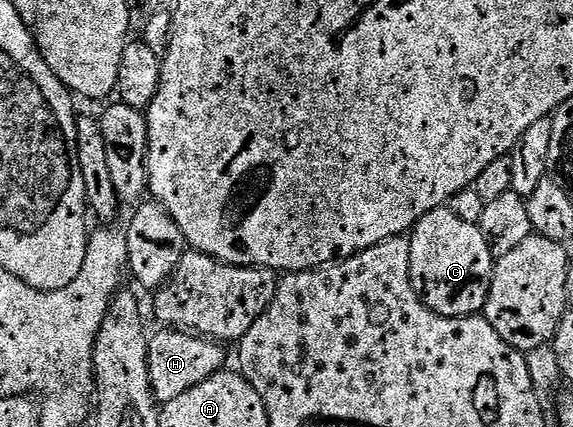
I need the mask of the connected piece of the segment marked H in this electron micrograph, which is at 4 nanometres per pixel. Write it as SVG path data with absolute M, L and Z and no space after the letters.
M158 329L149 336L150 352L148 353L148 369L150 370L150 388L154 390L154 398L159 404L180 397L188 389L208 381L217 371L227 366L223 344L195 335L189 331L177 329Z

